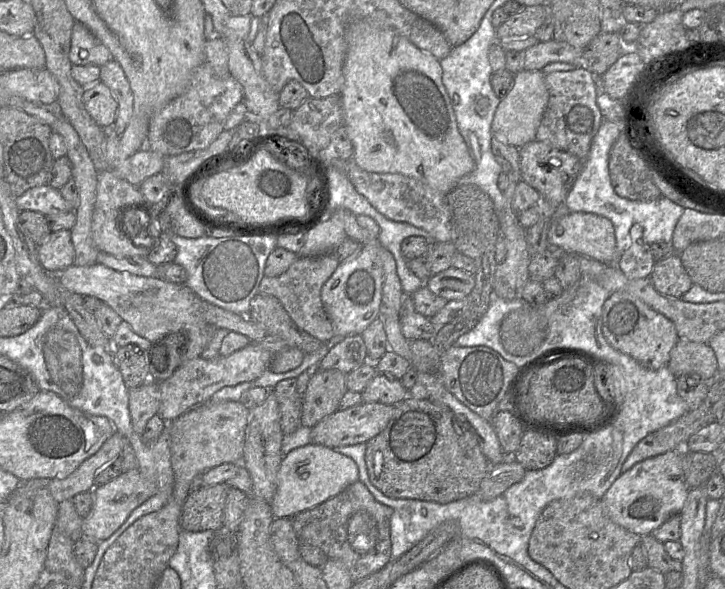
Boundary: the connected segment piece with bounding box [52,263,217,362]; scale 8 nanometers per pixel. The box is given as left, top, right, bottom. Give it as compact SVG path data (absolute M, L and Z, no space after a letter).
M100 263L90 266L73 264L60 273L52 274L69 291L83 297L96 297L110 306L138 335L152 343L170 333L186 332L189 342L184 362L199 357L217 329L202 318L203 299L185 284L121 272Z

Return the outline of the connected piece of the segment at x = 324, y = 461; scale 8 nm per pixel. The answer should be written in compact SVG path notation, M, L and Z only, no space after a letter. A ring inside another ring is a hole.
M313 442L296 448L281 461L277 489L271 502L272 513L275 518L292 518L338 495L357 481L359 481L358 467L351 458Z

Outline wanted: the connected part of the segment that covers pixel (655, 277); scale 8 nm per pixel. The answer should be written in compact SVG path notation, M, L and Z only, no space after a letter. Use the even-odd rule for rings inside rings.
M679 253L656 261L650 279L659 293L676 298L681 298L693 285Z

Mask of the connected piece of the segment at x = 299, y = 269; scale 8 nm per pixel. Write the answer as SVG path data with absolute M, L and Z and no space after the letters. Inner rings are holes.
M335 251L314 257L299 255L298 259L280 276L268 277L265 275L260 283L260 292L279 299L299 328L323 344L327 343L333 340L335 331L324 309L321 291L323 285L332 276L339 264L340 260L335 255Z

